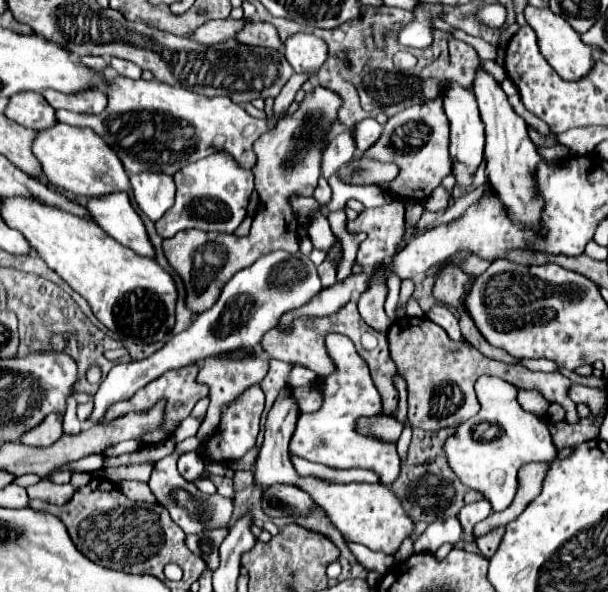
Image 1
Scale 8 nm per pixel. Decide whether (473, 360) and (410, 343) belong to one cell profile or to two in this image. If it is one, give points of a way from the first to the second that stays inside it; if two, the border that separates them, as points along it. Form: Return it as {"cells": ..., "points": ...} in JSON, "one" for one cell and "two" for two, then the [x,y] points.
{"cells":"one","points":[[429,362]]}

